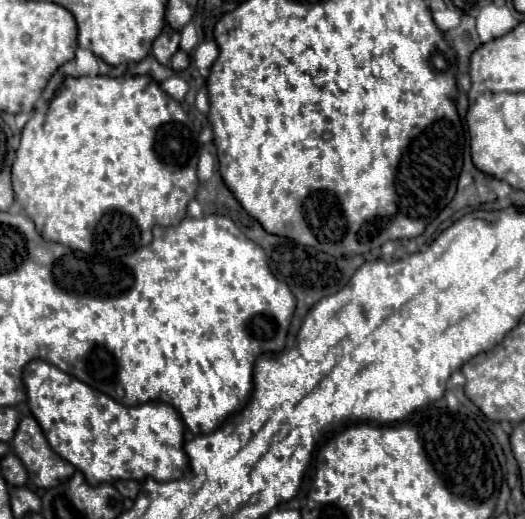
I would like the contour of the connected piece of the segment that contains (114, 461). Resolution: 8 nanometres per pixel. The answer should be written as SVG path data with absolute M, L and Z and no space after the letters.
M32 360L30 364L26 364L22 372L22 382L26 388L28 408L32 416L38 420L50 448L64 460L74 464L80 472L84 472L88 484L114 482L114 480L144 480L148 476L166 482L166 480L176 480L188 472L188 460L182 450L184 424L176 408L172 408L170 404L146 402L140 406L122 406L110 396L90 388L82 380L62 372L60 368L44 360Z

